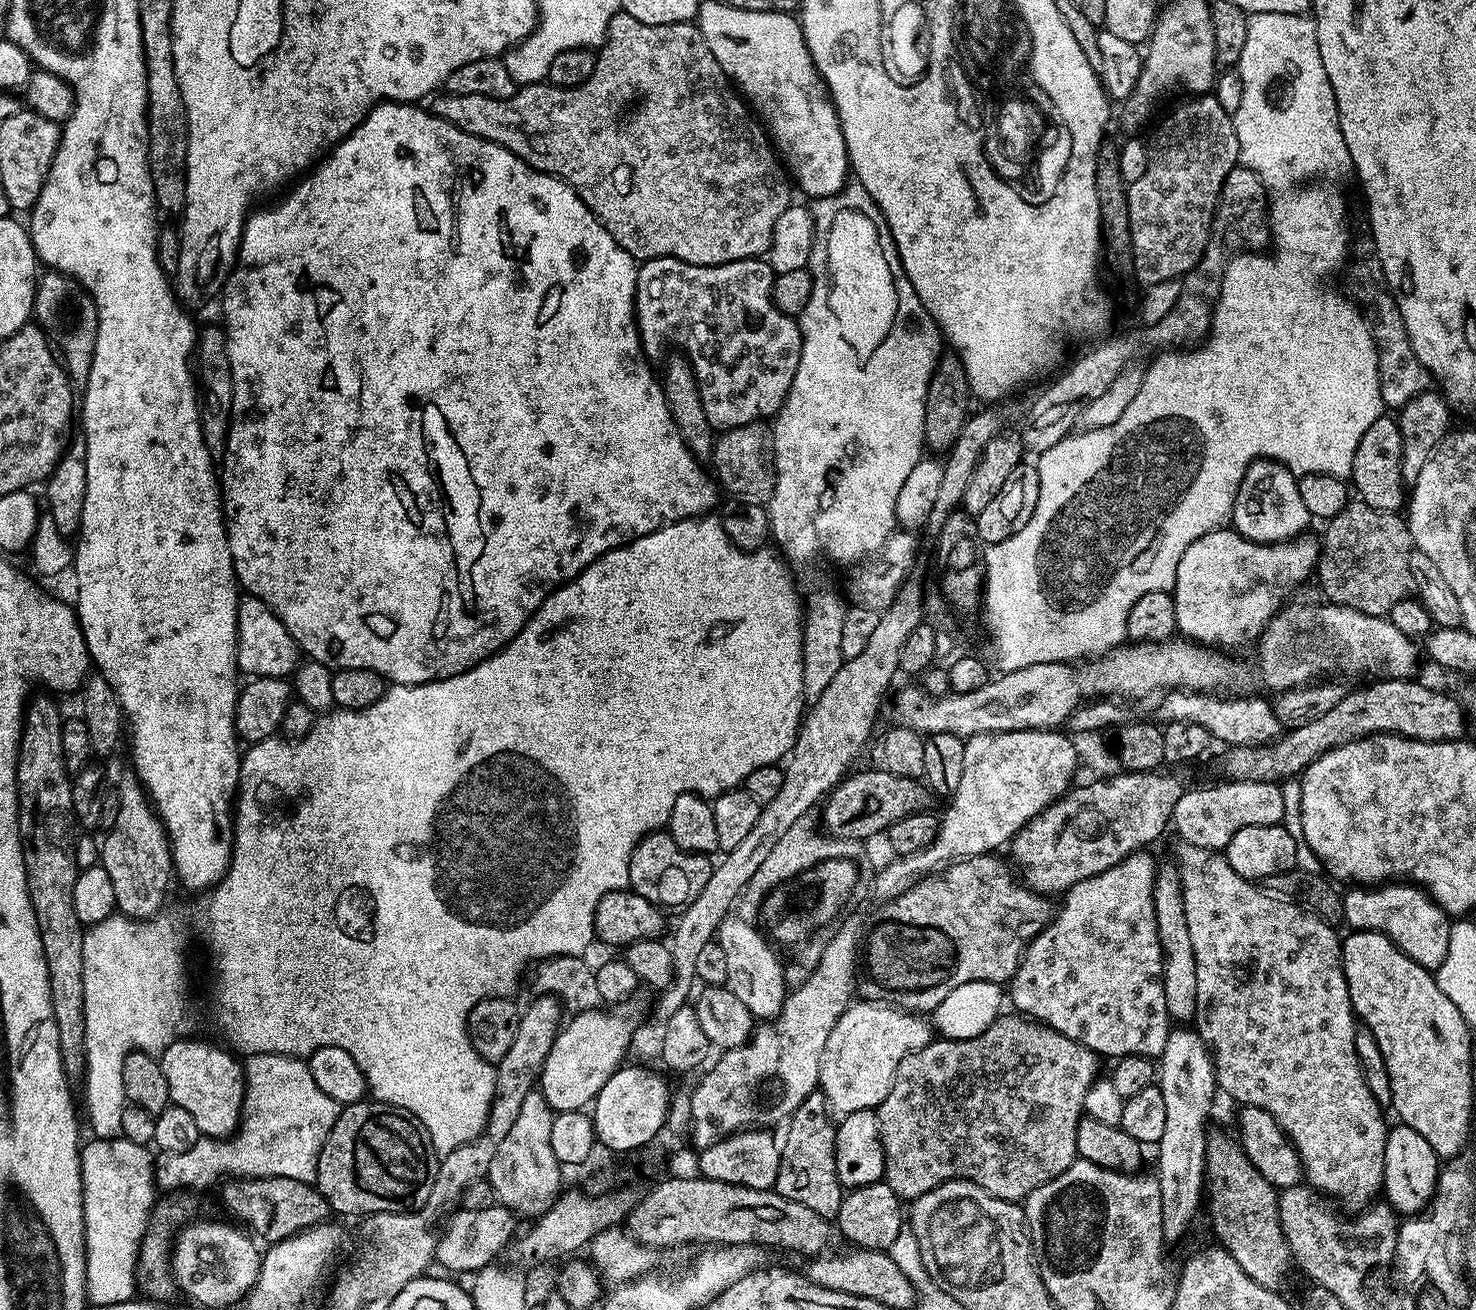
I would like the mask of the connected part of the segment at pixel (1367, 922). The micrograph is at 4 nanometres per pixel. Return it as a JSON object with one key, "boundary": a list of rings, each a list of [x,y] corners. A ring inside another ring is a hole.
{"boundary":[[[1385,882],[1379,886],[1352,886],[1349,889],[1349,892],[1345,891],[1342,896],[1344,901],[1343,923],[1349,924],[1347,926],[1349,929],[1358,932],[1380,932],[1383,936],[1389,936],[1394,942],[1394,946],[1398,946],[1398,950],[1402,950],[1402,954],[1406,954],[1423,968],[1435,970],[1442,966],[1442,962],[1446,958],[1446,950],[1450,950],[1452,924],[1448,913],[1444,912],[1423,888],[1411,882]]]}

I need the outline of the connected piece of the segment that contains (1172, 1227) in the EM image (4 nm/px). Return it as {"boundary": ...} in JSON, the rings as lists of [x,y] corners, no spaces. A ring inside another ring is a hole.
{"boundary":[[[1180,1026],[1180,1036],[1176,1036],[1169,1031],[1166,1050],[1158,1057],[1158,1087],[1162,1090],[1162,1099],[1166,1101],[1166,1126],[1162,1133],[1158,1145],[1160,1153],[1156,1156],[1157,1168],[1155,1175],[1160,1181],[1160,1197],[1162,1198],[1162,1230],[1165,1241],[1180,1240],[1184,1236],[1184,1231],[1191,1224],[1196,1216],[1196,1210],[1202,1206],[1202,1191],[1205,1189],[1205,1154],[1207,1152],[1208,1115],[1212,1112],[1212,1099],[1218,1096],[1218,1085],[1216,1073],[1210,1049],[1203,1040],[1200,1039],[1199,1031],[1193,1030],[1190,1035],[1184,1036],[1184,1026]],[[1176,1044],[1184,1044],[1192,1056],[1172,1056],[1172,1048]]]}

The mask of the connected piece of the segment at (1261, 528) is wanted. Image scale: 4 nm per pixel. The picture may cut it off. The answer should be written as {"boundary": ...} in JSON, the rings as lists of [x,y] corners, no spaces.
{"boundary":[[[1261,458],[1246,470],[1238,486],[1232,507],[1231,527],[1247,540],[1259,544],[1282,544],[1303,533],[1310,523],[1302,494],[1298,494],[1297,477],[1271,458]]]}

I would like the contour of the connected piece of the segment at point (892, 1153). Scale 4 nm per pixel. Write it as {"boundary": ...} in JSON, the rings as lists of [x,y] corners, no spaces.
{"boundary":[[[1002,1014],[982,1034],[965,1040],[933,1039],[931,1044],[920,1048],[916,1052],[909,1052],[896,1071],[894,1082],[890,1086],[890,1094],[881,1102],[880,1107],[875,1109],[876,1121],[880,1127],[880,1141],[884,1147],[884,1179],[883,1183],[894,1190],[894,1194],[901,1201],[911,1202],[934,1190],[940,1184],[948,1180],[969,1180],[974,1182],[982,1190],[986,1190],[999,1200],[1023,1202],[1027,1196],[1038,1186],[1050,1182],[1058,1174],[1062,1174],[1078,1158],[1076,1155],[1076,1135],[1082,1117],[1085,1115],[1084,1103],[1090,1086],[1097,1080],[1096,1072],[1102,1064],[1101,1057],[1092,1052],[1086,1046],[1082,1046],[1076,1040],[1066,1038],[1049,1028],[1043,1022],[1037,1022],[1031,1018],[1025,1018],[1020,1014]]]}

